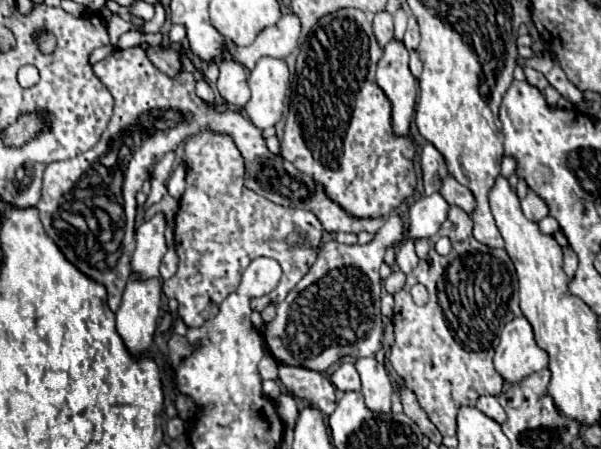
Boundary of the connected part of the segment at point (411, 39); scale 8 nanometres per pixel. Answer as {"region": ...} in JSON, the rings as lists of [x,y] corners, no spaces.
{"region":[[[409,16],[409,26],[407,26],[403,42],[405,42],[405,46],[417,46],[419,44],[419,26],[417,26],[417,20],[413,16]]]}

